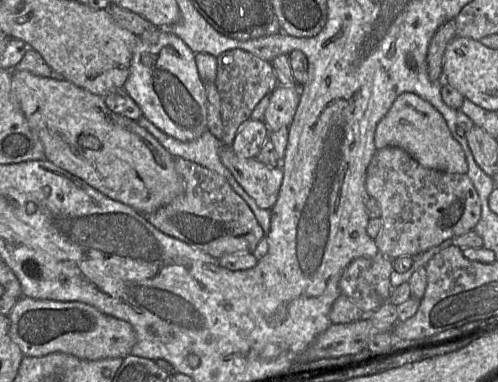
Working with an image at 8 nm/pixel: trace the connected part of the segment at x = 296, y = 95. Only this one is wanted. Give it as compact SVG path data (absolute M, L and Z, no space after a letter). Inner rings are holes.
M278 85L270 95L270 102L265 111L264 122L270 132L283 127L289 127L292 123L300 102L300 89Z

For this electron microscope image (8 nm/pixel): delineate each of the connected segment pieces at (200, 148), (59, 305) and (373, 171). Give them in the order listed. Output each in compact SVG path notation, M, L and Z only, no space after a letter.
M139 118L135 122L152 134L173 157L192 161L223 176L232 189L250 207L260 226L263 228L265 235L268 233L271 225L271 210L260 208L255 200L237 183L231 172L223 165L219 155L223 143L209 130L206 130L199 138L193 141L183 142L165 134L145 119Z
M21 297L8 315L10 338L24 356L41 357L54 352L83 360L124 358L130 354L137 335L130 323L78 301L37 300Z
M389 146L375 152L366 171L366 189L381 209L382 227L375 243L380 254L390 259L418 256L447 239L473 230L481 217L481 201L467 173L447 173L423 167L399 147Z

